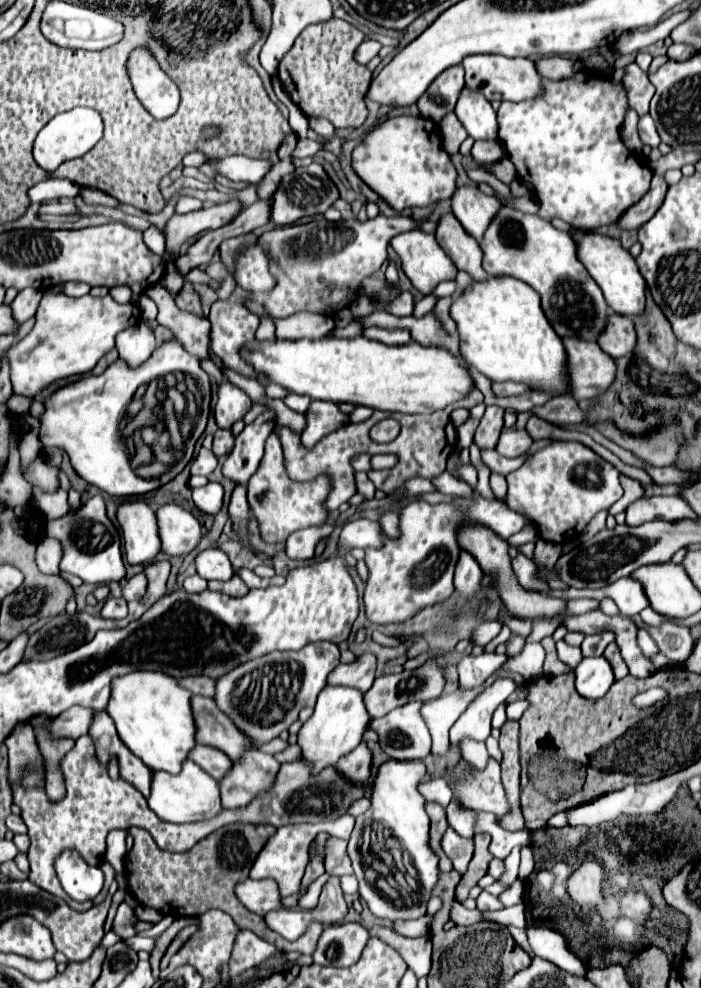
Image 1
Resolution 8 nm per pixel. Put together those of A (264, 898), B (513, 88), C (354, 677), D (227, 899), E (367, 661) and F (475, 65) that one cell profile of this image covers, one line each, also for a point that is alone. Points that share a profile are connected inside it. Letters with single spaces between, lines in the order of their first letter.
A
B F
C E
D

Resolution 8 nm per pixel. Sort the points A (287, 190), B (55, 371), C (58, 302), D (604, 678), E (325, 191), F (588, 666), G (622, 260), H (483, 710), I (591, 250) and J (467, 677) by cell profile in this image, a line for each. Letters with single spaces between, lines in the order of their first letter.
A E
B C
D F
G I
H
J

